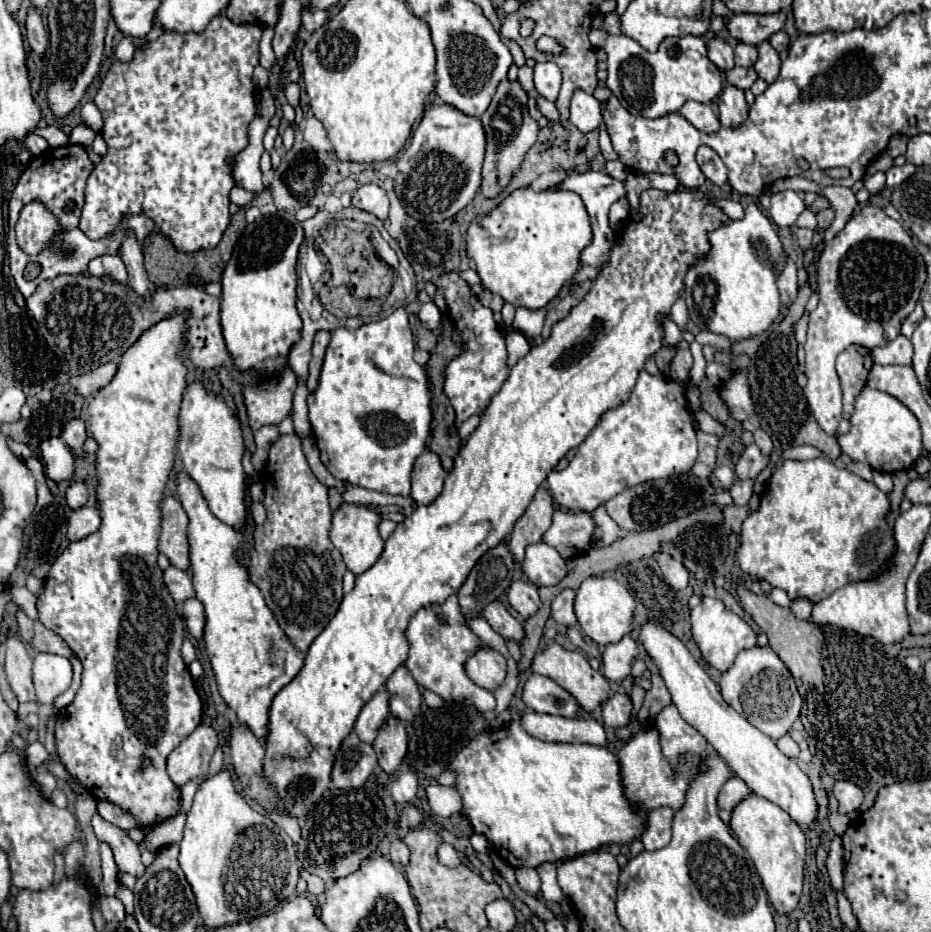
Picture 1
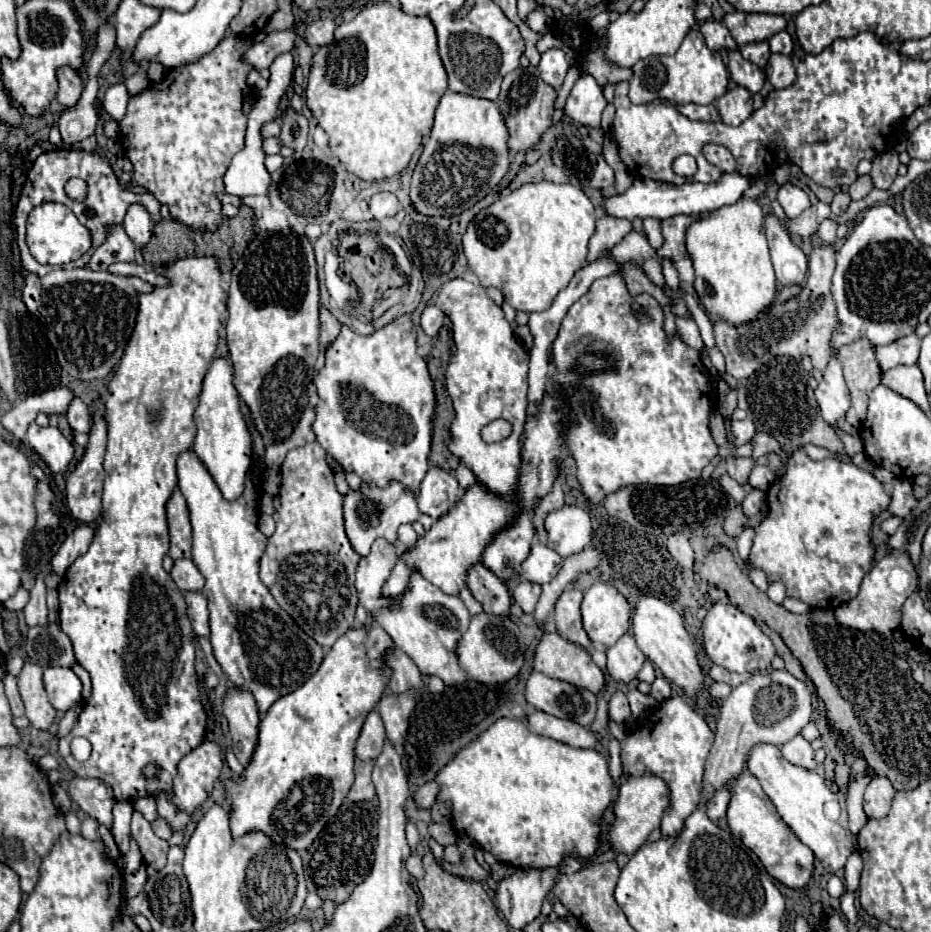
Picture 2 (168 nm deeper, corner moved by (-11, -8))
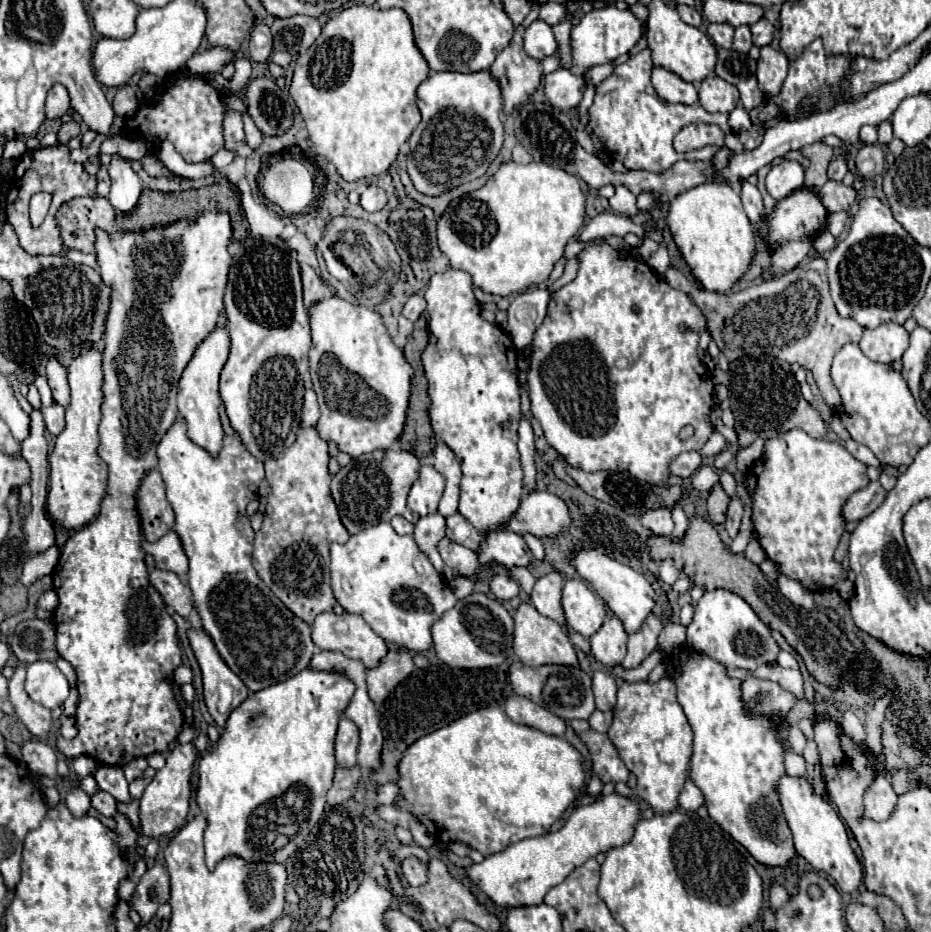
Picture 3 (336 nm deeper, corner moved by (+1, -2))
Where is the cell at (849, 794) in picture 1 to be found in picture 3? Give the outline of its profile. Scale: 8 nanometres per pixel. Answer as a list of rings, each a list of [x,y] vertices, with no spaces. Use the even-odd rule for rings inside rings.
[[[876,774],[864,794],[864,816],[872,820],[886,820],[896,806],[896,792],[886,776]]]

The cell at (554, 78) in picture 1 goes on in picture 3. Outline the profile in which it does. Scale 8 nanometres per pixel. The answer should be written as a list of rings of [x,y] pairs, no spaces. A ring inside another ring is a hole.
[[[536,20],[534,24],[530,24],[524,32],[524,50],[528,52],[528,56],[532,56],[534,60],[542,62],[544,58],[552,56],[556,52],[556,40],[552,34],[552,28],[542,22]]]

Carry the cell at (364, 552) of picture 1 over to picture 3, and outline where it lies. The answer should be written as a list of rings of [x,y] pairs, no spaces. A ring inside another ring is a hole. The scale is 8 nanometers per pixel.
[[[402,450],[370,452],[340,468],[340,472],[332,478],[332,498],[338,506],[344,528],[350,534],[356,534],[394,516],[404,516],[408,522],[414,522],[414,516],[406,506],[406,496],[412,482],[418,478],[418,468],[420,460],[416,454]]]

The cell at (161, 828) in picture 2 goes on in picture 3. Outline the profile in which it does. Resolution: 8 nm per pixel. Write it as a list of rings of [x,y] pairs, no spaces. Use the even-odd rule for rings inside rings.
[[[177,743],[174,750],[166,758],[166,766],[156,772],[152,782],[146,786],[142,798],[140,798],[140,828],[146,838],[170,834],[176,828],[182,828],[188,816],[190,808],[190,796],[192,796],[192,770],[196,762],[196,748],[193,743]]]

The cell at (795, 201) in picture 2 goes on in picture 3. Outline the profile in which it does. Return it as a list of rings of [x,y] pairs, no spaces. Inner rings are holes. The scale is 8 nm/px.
[[[780,162],[766,176],[766,190],[774,200],[784,200],[804,184],[804,170],[798,162]]]

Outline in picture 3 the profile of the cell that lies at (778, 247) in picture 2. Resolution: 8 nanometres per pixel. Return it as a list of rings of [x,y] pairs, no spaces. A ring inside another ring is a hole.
[[[742,182],[742,192],[740,192],[742,204],[744,204],[744,212],[748,214],[752,224],[760,224],[764,220],[764,206],[762,206],[762,196],[758,192],[756,186],[752,186],[750,182]]]

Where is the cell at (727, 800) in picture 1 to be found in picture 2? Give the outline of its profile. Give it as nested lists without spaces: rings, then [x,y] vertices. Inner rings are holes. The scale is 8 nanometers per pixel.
[[[722,788],[722,790],[716,790],[712,794],[712,798],[706,802],[706,814],[712,822],[720,820],[726,816],[726,808],[728,808],[728,792]]]

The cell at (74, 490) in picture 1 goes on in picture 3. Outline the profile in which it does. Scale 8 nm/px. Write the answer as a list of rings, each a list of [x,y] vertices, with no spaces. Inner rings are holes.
[[[94,346],[82,348],[72,360],[68,368],[68,382],[72,400],[66,408],[66,428],[56,438],[54,452],[50,454],[50,484],[46,508],[56,522],[60,522],[66,530],[72,530],[88,524],[98,514],[108,474],[108,466],[96,454],[98,424],[102,418],[102,354]]]

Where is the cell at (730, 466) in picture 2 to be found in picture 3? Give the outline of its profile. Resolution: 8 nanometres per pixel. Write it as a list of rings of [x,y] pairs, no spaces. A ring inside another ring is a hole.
[[[684,452],[684,454],[680,454],[680,456],[672,462],[670,472],[672,472],[674,476],[688,478],[688,476],[692,476],[700,466],[702,466],[702,456],[700,456],[700,452]]]

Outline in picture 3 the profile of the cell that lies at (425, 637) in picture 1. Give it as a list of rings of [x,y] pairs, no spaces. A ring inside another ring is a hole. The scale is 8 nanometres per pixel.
[[[388,522],[350,536],[342,546],[332,544],[330,566],[338,604],[346,612],[362,616],[388,644],[416,654],[432,648],[432,624],[454,608],[458,600],[430,560],[418,550],[414,538],[398,536]]]

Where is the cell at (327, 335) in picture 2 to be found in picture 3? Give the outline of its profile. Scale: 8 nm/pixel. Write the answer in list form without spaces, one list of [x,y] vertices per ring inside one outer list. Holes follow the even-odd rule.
[[[300,264],[300,268],[302,268],[302,284],[304,284],[304,306],[310,308],[312,304],[328,298],[330,292],[320,280],[320,276],[308,264]]]

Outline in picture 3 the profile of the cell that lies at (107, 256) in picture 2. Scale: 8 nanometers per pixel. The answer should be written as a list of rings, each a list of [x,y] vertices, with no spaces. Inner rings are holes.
[[[72,198],[56,212],[62,228],[62,240],[66,248],[80,250],[84,254],[94,252],[96,228],[116,234],[116,214],[108,198]]]

